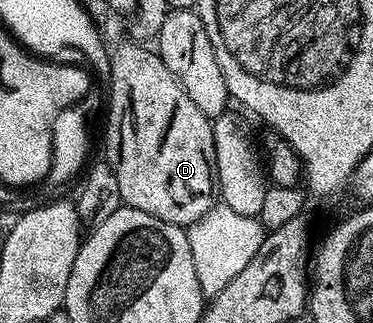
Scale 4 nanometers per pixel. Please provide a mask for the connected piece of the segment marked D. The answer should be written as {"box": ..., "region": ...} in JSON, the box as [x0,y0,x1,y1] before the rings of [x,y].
{"box":[103,39,214,225],"region":[[[125,39],[117,49],[111,50],[110,56],[110,75],[106,78],[108,122],[104,125],[103,156],[114,171],[114,179],[118,179],[121,202],[127,208],[146,211],[146,215],[154,215],[154,219],[162,219],[171,225],[193,225],[214,204],[213,122],[194,107],[190,95],[186,95],[182,83],[178,83],[155,48]]]}

